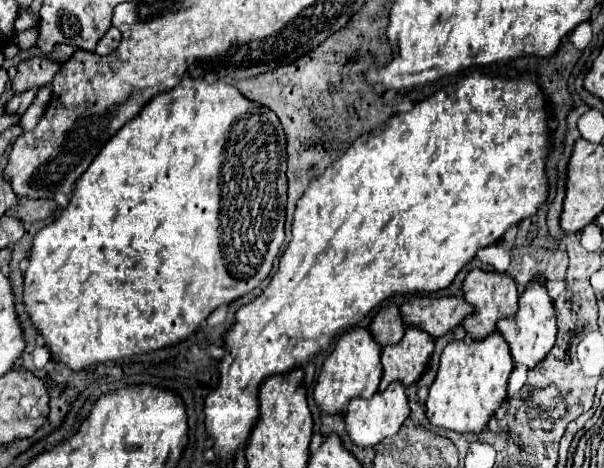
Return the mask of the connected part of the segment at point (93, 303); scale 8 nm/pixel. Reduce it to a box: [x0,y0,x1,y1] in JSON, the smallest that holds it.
[24,74,288,372]

